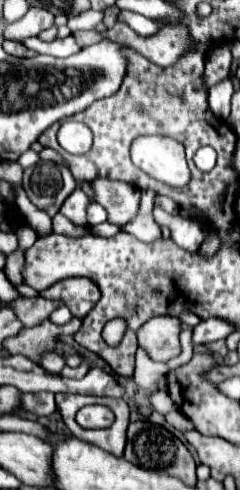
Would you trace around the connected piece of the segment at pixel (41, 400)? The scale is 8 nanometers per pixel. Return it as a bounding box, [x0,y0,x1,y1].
[21,393,55,417]

